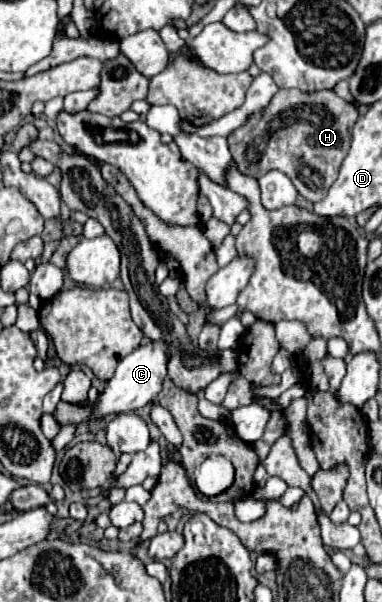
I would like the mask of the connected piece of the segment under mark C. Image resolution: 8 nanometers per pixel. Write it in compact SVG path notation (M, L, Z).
M146 342L144 346L136 348L132 354L128 354L116 368L116 374L114 378L106 384L106 390L98 396L98 402L96 404L90 404L86 408L80 408L80 406L70 406L66 402L60 402L58 404L58 410L54 414L54 418L64 426L68 422L84 422L92 416L106 416L106 414L120 414L120 412L132 412L132 410L138 410L138 408L144 408L146 404L154 402L156 396L160 394L162 390L162 382L168 374L168 360L170 360L170 354L168 354L168 342Z

